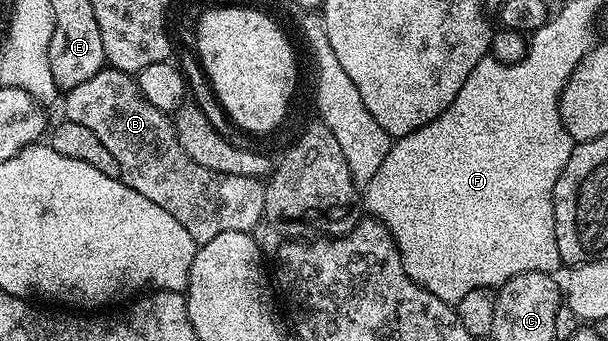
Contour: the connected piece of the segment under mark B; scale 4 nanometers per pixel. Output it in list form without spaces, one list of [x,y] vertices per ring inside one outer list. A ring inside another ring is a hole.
[[[105,68],[90,76],[90,80],[78,84],[78,88],[67,91],[63,98],[63,117],[69,122],[90,128],[90,132],[94,132],[94,136],[98,136],[98,140],[102,140],[102,144],[110,148],[114,160],[118,160],[120,181],[134,188],[134,192],[142,192],[146,200],[154,200],[158,208],[170,212],[170,216],[174,216],[174,220],[178,220],[178,224],[182,224],[182,228],[190,232],[196,243],[203,244],[214,240],[214,236],[222,236],[222,232],[247,234],[261,225],[264,216],[264,186],[261,179],[210,172],[210,168],[194,164],[194,160],[190,160],[190,156],[182,152],[169,115],[144,98],[133,75]]]

